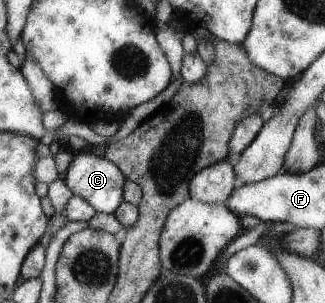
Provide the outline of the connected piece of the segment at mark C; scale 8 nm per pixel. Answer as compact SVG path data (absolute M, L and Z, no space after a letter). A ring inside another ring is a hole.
M80 152L70 160L70 166L64 176L64 185L70 193L80 196L95 209L95 212L112 214L123 203L124 187L127 184L123 173L111 161L103 157Z

